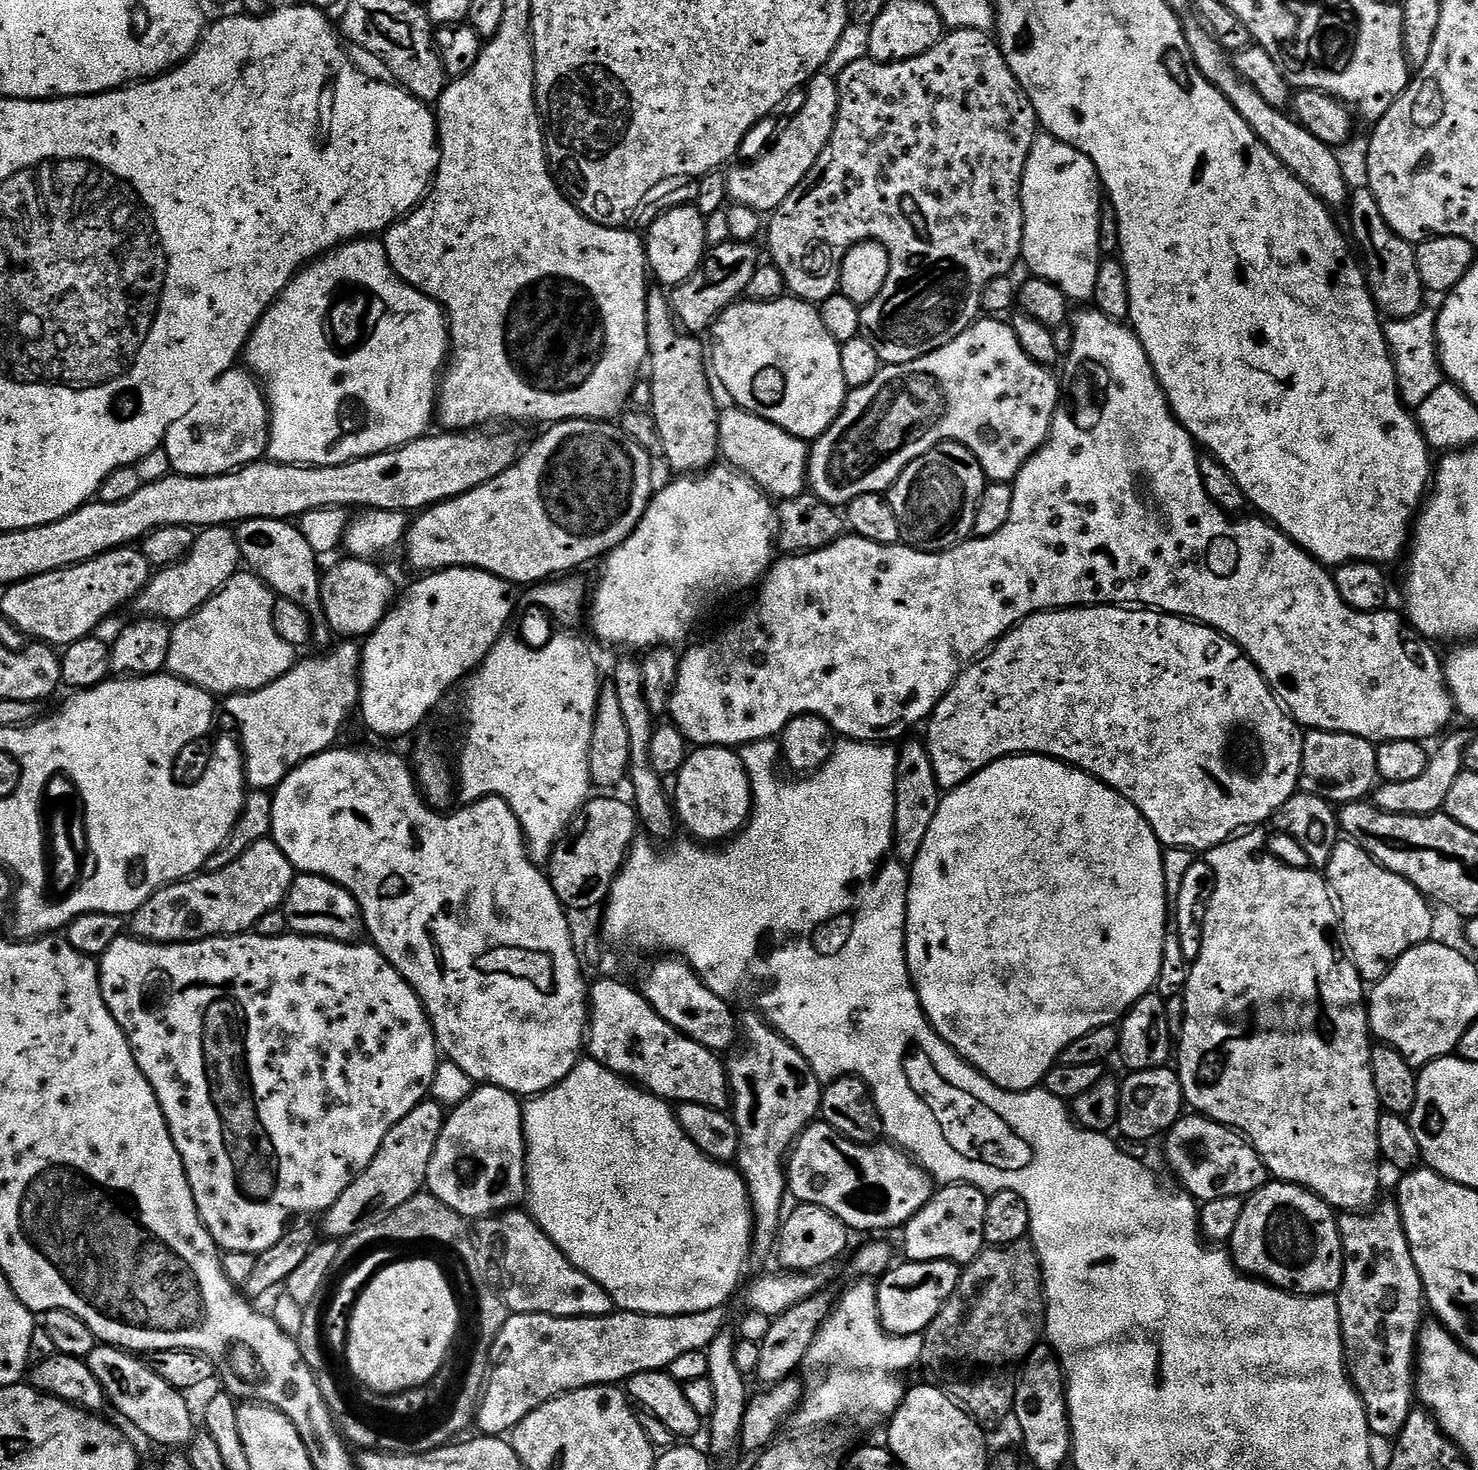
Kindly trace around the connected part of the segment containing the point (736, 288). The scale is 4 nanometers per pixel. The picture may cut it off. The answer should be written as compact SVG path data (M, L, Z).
M729 240L726 244L713 244L704 253L704 260L686 278L686 282L671 289L672 312L676 315L679 327L689 334L707 333L724 310L737 303L750 286L754 270L758 267L756 247L752 242Z

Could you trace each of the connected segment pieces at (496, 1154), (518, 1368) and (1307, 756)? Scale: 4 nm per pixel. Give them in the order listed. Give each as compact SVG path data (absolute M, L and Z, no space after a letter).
M480 1086L469 1092L447 1113L438 1146L434 1146L434 1154L430 1158L426 1188L443 1204L450 1206L450 1210L465 1218L492 1218L515 1209L519 1205L516 1203L525 1199L524 1109L513 1092Z
M722 1307L677 1316L647 1316L641 1312L619 1310L613 1311L611 1316L547 1316L544 1312L509 1315L509 1320L499 1325L490 1344L490 1367L483 1395L476 1407L475 1427L485 1436L503 1437L547 1400L563 1396L565 1392L593 1388L596 1384L616 1386L634 1374L665 1371L670 1362L675 1362L682 1354L705 1351L710 1342L729 1327L728 1311L727 1307Z
M1304 732L1302 750L1303 791L1322 797L1333 806L1354 804L1377 787L1378 758L1376 745L1366 738L1358 738L1345 732Z

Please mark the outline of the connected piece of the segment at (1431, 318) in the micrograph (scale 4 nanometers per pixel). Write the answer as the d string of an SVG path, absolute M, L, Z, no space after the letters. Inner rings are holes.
M1425 306L1406 318L1401 320L1389 319L1384 324L1384 337L1388 352L1392 355L1394 362L1394 374L1396 375L1396 385L1400 391L1400 401L1409 410L1422 406L1422 402L1426 402L1426 398L1430 398L1430 394L1434 394L1434 390L1438 390L1438 386L1445 383L1446 380L1444 369L1440 367L1440 351L1436 345L1436 312L1430 308Z

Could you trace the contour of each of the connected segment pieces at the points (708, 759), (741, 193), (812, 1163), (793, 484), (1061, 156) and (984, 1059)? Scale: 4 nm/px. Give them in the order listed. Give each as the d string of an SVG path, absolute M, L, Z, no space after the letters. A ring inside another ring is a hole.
M700 746L689 751L674 777L674 815L689 837L696 842L724 842L736 835L752 814L752 787L748 771L737 767L736 776L716 776L713 749Z
M824 70L817 72L803 89L803 96L804 105L797 110L796 117L777 134L776 141L749 168L727 169L727 199L732 204L750 206L750 210L761 214L775 212L782 202L786 202L786 198L790 198L798 182L810 174L822 150L826 150L836 125L836 115L840 113L840 85L837 77L829 76Z
M813 1122L805 1128L804 1133L796 1139L795 1144L792 1145L792 1150L788 1154L786 1161L786 1175L788 1178L788 1192L793 1201L802 1204L813 1204L814 1206L822 1206L826 1210L830 1210L830 1214L834 1214L842 1221L848 1229L853 1233L856 1232L876 1232L872 1234L884 1234L880 1232L888 1232L891 1228L899 1229L901 1226L908 1223L910 1218L914 1218L914 1214L918 1214L918 1210L922 1210L922 1206L926 1206L926 1202L930 1202L934 1191L934 1181L907 1152L900 1151L899 1148L893 1146L888 1142L875 1142L871 1144L859 1144L858 1141L848 1140L841 1133L838 1133L825 1122Z
M727 406L719 411L721 455L733 469L749 478L769 497L781 500L798 497L807 489L809 445L774 423L742 408Z
M1037 135L1026 162L1020 197L1024 211L1022 264L1035 279L1058 285L1069 301L1091 301L1102 259L1098 236L1102 185L1094 162L1058 138Z
M1007 756L996 760L990 766L986 766L978 774L974 774L965 784L951 789L941 799L938 806L938 814L934 814L934 822L930 822L930 831L926 833L926 842L922 842L922 850L918 850L918 858L910 866L908 877L908 925L904 931L904 953L908 955L908 969L912 975L912 985L916 987L916 993L920 999L920 1009L928 1017L932 1028L944 1037L944 1041L953 1048L958 1055L963 1056L968 1063L973 1064L982 1075L998 1087L1007 1092L1029 1092L1032 1088L1039 1088L1044 1083L1045 1074L1058 1063L1062 1050L1074 1042L1074 1038L1082 1038L1082 1034L1090 1034L1090 1030L1098 1030L1098 1026L1116 1024L1123 1020L1124 1015L1138 1003L1142 997L1149 995L1155 989L1156 979L1160 977L1162 970L1162 958L1164 957L1164 939L1168 933L1170 913L1170 901L1168 891L1164 885L1164 871L1162 870L1162 858L1165 849L1160 840L1154 834L1154 830L1146 822L1146 818L1138 811L1125 796L1118 795L1114 789L1103 784L1100 780L1088 775L1087 772L1073 768L1065 764L1063 760L1052 760L1049 756Z

